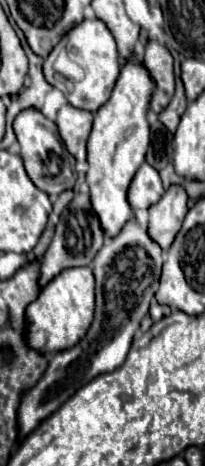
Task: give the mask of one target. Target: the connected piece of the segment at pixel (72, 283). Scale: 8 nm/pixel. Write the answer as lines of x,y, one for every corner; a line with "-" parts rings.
88,267
64,269
44,289
40,289
36,301
32,301
24,313
26,319
26,343
40,355
50,355
74,347
94,317
94,275

